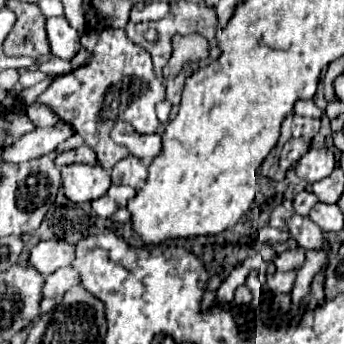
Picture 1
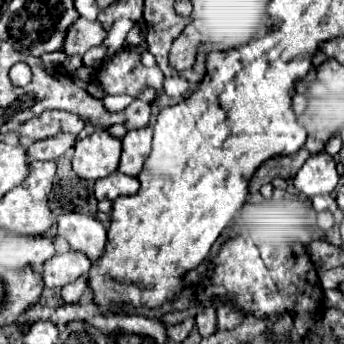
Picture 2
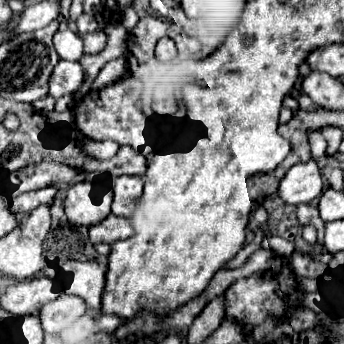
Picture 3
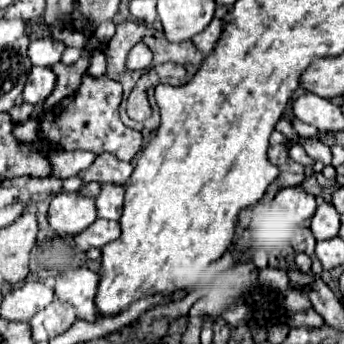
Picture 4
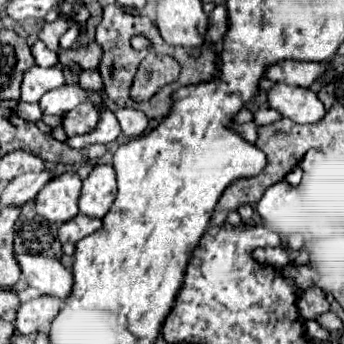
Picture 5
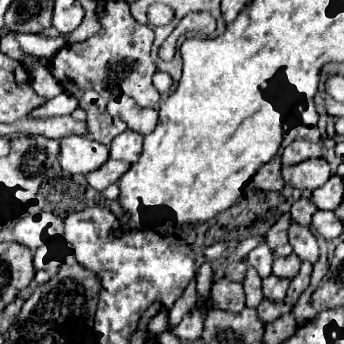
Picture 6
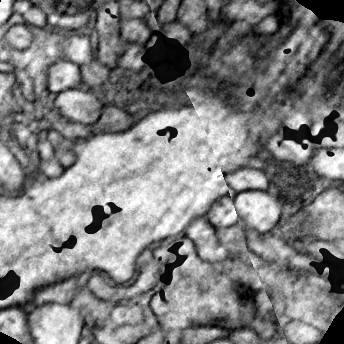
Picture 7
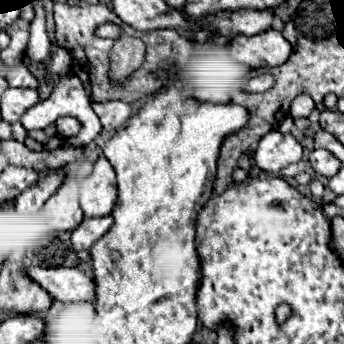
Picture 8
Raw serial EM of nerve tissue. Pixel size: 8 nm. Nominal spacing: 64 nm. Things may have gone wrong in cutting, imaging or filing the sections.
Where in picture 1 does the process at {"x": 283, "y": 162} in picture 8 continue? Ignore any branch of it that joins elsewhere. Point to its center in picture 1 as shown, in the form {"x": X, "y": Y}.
{"x": 319, "y": 162}

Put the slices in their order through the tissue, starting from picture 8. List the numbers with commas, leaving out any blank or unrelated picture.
8, 5, 2, 3, 4, 7, 6, 1

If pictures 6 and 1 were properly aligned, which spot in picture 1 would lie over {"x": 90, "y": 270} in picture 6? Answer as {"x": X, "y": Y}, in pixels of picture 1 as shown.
{"x": 98, "y": 296}

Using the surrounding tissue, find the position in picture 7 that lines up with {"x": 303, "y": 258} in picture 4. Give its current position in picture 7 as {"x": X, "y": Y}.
{"x": 100, "y": 57}

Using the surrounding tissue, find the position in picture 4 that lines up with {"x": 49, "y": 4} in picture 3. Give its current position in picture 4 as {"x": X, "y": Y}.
{"x": 23, "y": 14}

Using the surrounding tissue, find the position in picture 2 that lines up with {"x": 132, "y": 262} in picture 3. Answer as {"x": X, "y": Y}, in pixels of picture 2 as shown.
{"x": 137, "y": 219}

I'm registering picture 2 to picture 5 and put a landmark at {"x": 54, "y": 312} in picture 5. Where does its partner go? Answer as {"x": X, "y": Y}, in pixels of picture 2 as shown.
{"x": 83, "y": 268}

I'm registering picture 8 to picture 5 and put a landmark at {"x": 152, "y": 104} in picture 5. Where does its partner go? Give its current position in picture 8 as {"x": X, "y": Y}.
{"x": 127, "y": 92}

